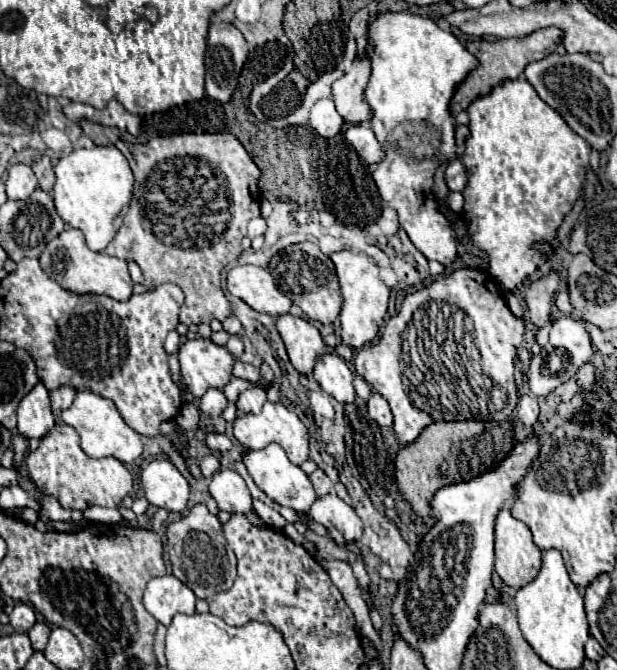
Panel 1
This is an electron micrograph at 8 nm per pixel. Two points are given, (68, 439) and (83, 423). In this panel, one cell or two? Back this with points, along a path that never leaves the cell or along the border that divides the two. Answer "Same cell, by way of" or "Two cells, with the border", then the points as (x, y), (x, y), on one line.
Two cells, with the border (58, 421), (67, 423), (76, 429), (78, 435), (80, 435), (81, 448), (88, 457), (101, 459), (102, 457), (112, 456), (125, 464)

